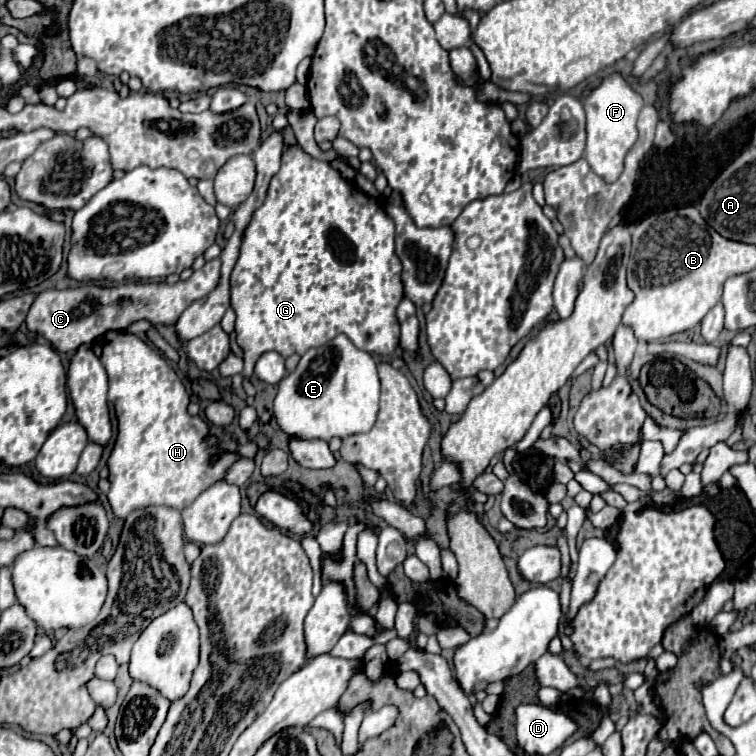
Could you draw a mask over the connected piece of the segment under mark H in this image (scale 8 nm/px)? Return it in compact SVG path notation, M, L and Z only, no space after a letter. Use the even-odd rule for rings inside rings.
M112 330L100 338L100 362L108 372L108 400L112 400L118 414L118 438L108 458L110 468L110 492L108 502L118 518L126 518L130 512L146 506L168 506L184 510L190 506L208 486L222 480L226 468L238 458L236 454L222 452L216 438L208 434L208 426L202 418L188 414L188 394L176 372L168 362L154 352L144 340L126 332ZM216 452L220 460L210 464L210 454Z

